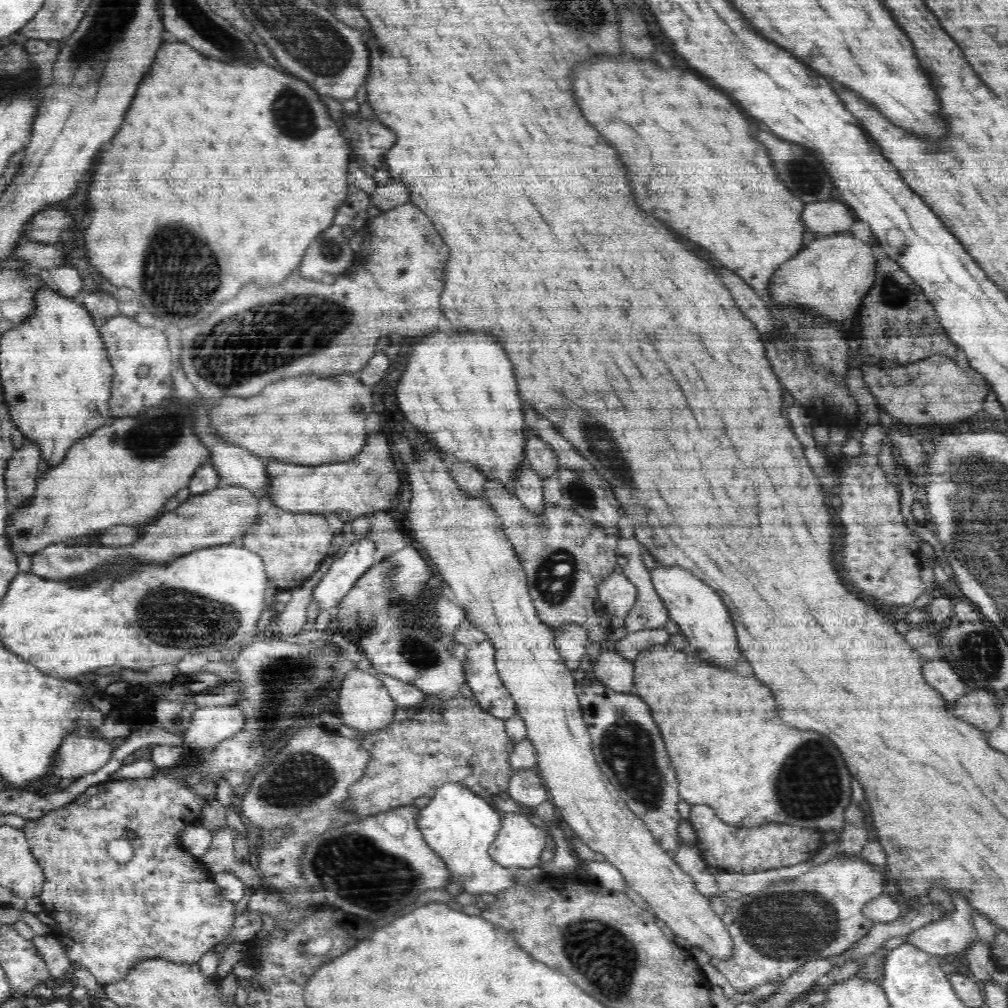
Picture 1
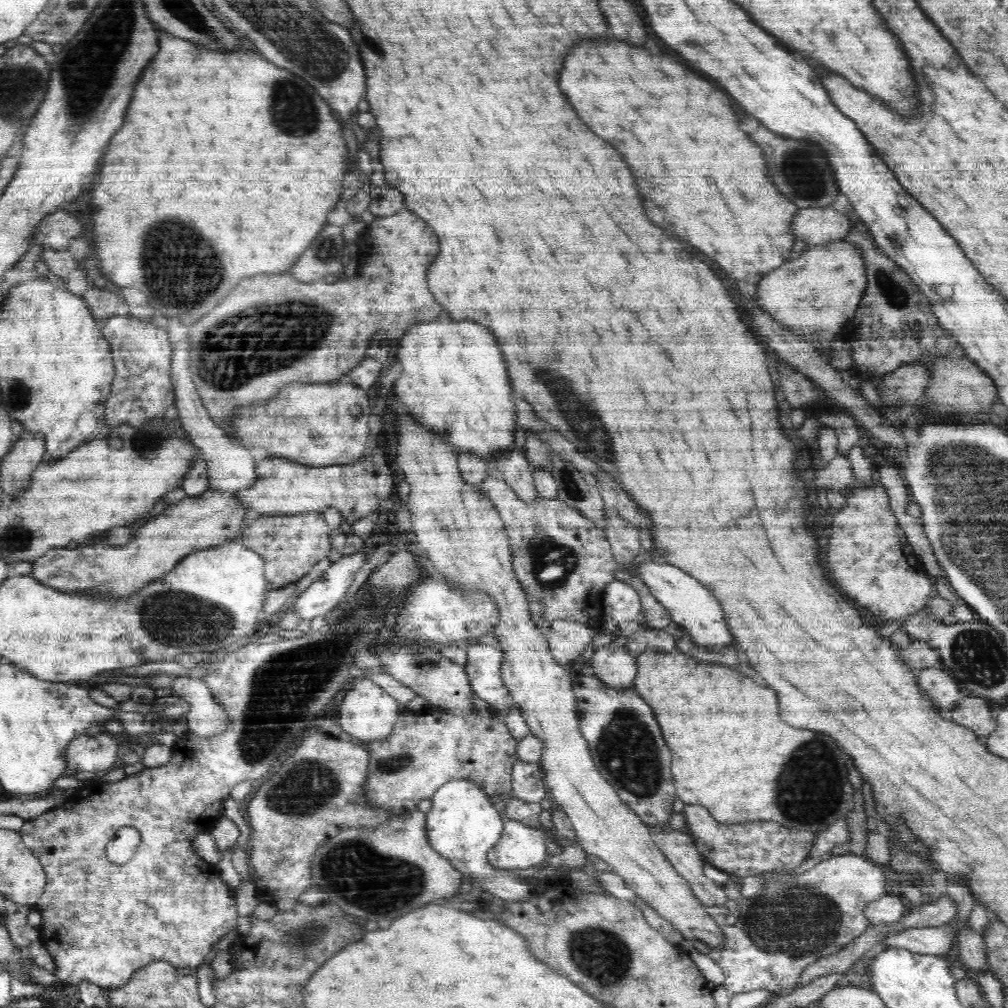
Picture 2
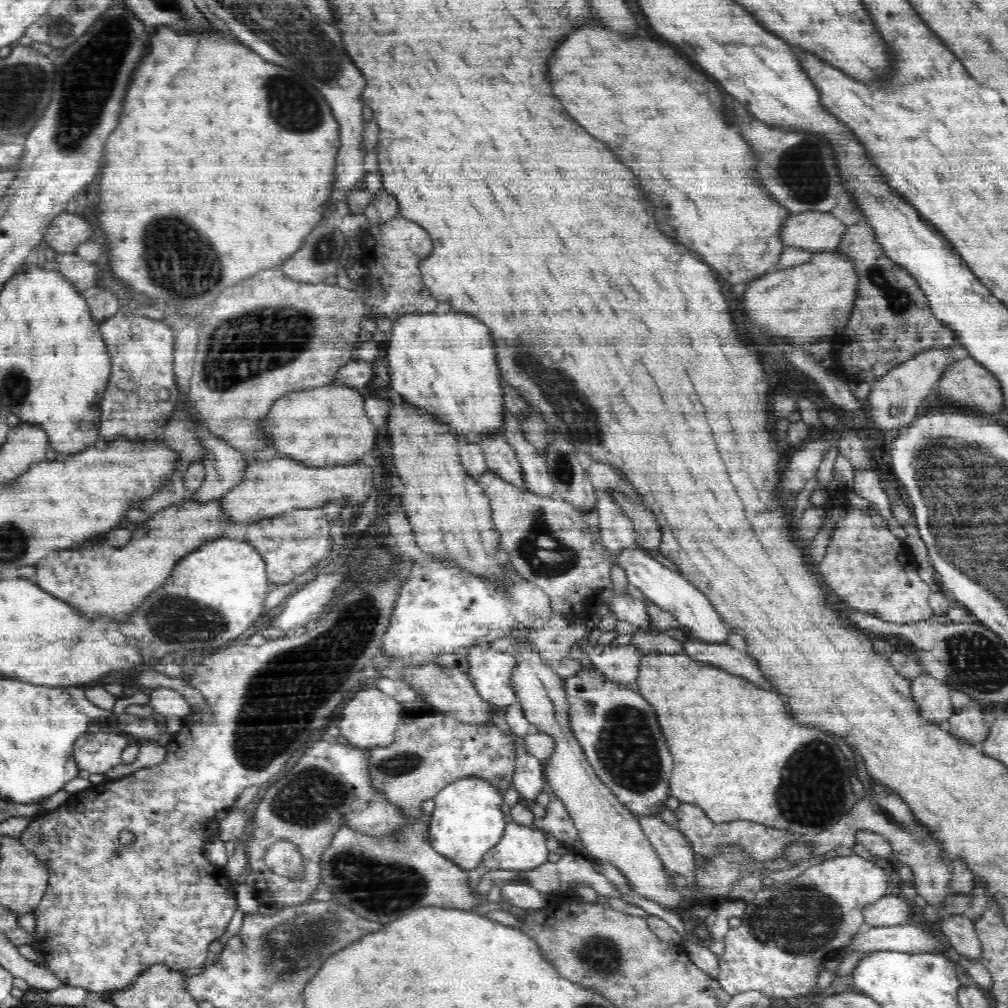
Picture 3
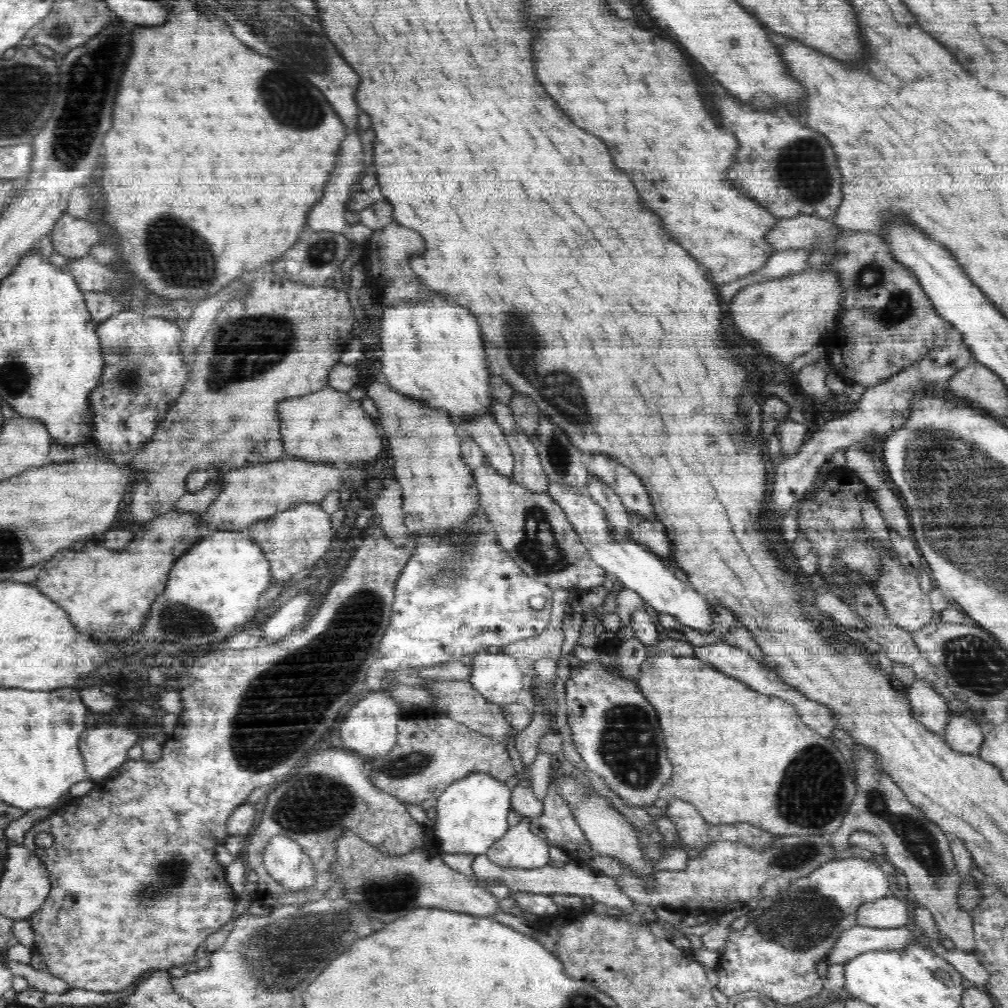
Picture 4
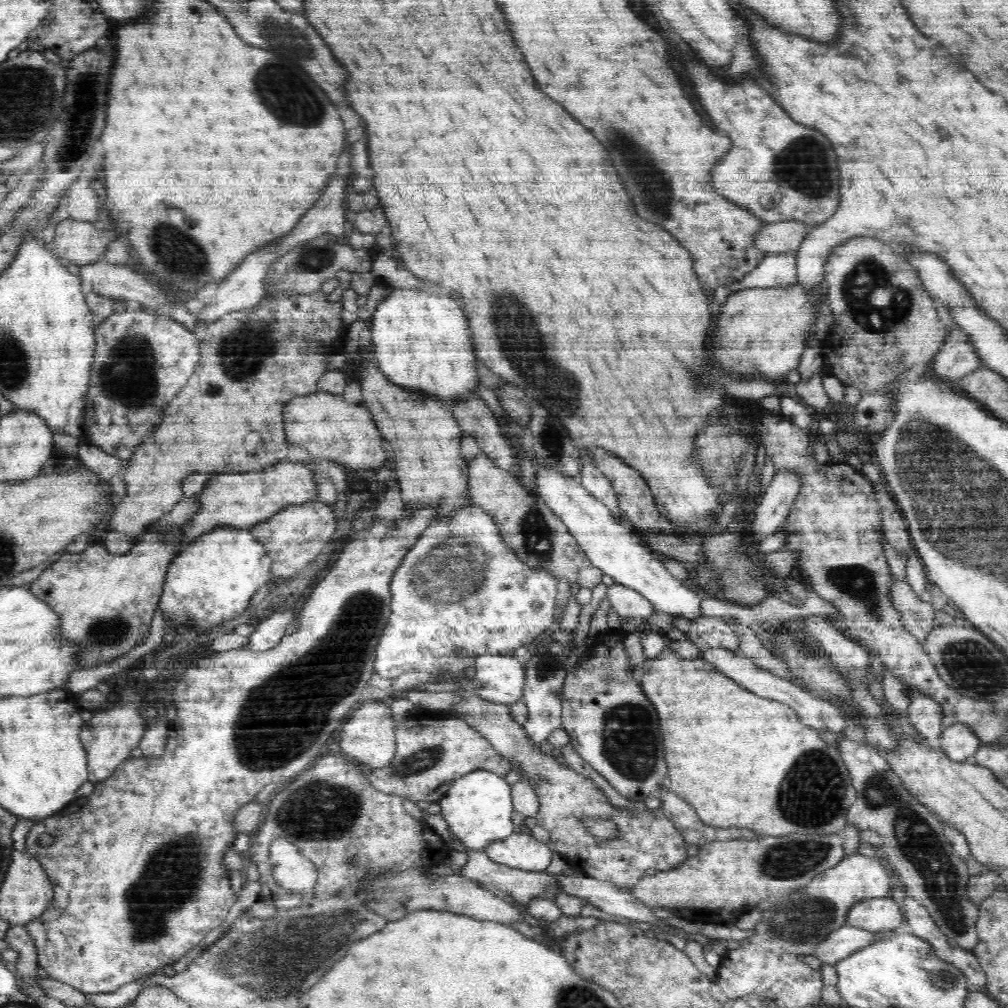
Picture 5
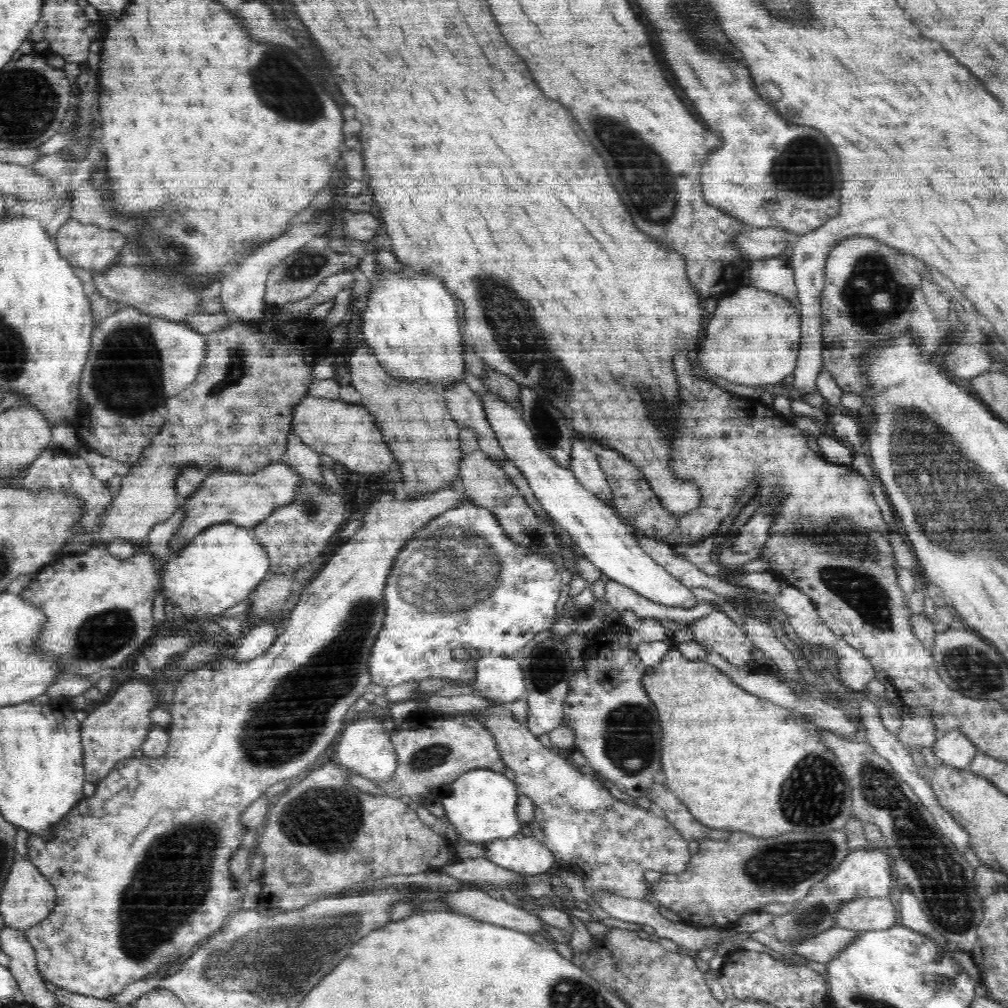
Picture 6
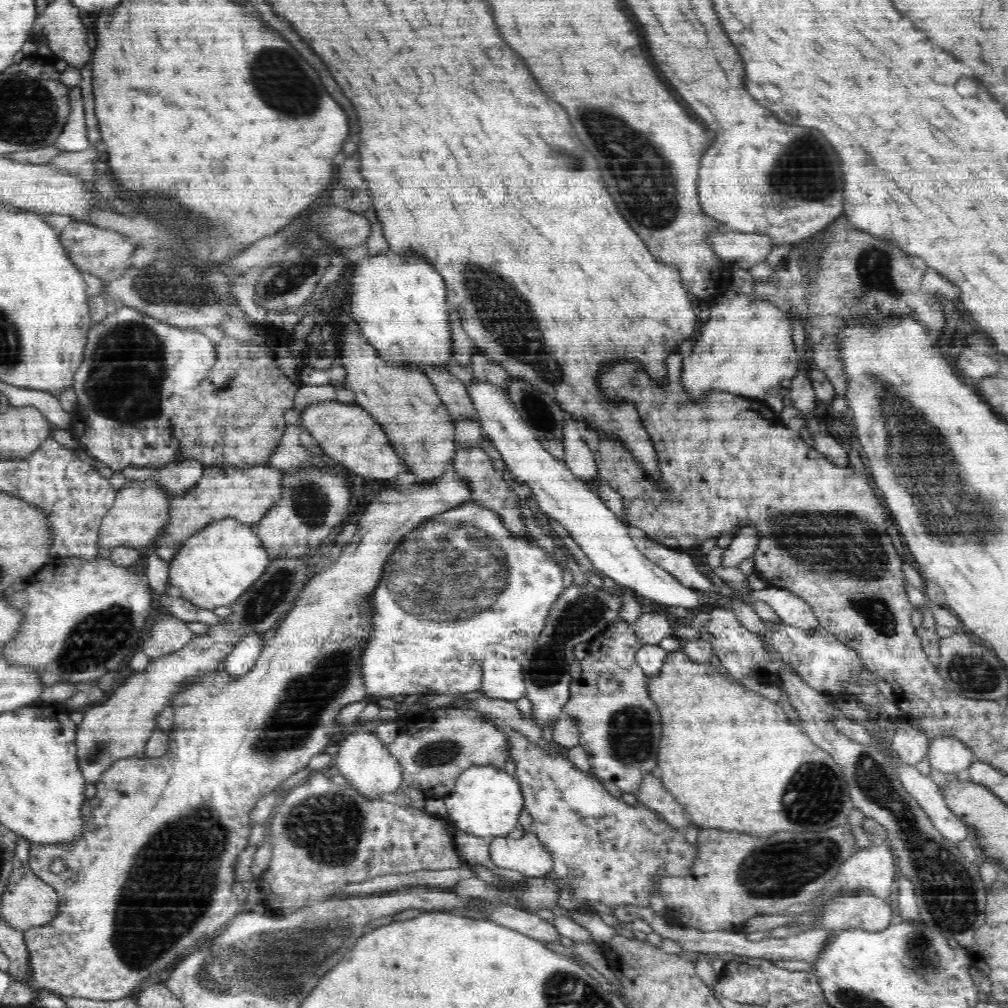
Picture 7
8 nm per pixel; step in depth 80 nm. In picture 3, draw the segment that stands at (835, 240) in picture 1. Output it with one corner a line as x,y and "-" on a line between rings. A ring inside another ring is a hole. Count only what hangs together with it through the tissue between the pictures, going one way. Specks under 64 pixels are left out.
838,249
812,252
812,257
803,264
768,272
748,284
741,298
744,318
770,338
805,348
845,327
853,315
860,280
854,260
842,255

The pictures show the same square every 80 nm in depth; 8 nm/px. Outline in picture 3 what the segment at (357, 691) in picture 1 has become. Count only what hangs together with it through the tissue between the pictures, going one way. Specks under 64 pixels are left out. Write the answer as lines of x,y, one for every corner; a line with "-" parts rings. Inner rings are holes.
376,686
357,692
354,700
344,708
344,720
338,725
342,736
348,740
348,744
367,751
374,746
390,745
401,719
400,710
404,710
400,708
400,703
380,689
376,690

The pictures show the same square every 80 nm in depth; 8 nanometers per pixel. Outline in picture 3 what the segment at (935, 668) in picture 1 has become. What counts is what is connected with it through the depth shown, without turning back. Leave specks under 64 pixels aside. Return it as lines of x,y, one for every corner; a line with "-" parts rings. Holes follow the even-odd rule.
923,672
911,682
914,686
914,699
919,711
928,722
936,720
936,724
945,725
946,720
956,711
952,701
952,686
934,679

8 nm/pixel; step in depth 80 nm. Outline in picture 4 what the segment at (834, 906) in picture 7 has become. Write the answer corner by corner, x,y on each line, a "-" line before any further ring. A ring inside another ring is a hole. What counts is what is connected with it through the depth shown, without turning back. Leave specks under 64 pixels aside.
894,896
883,897
858,908
857,924
872,928
898,928
908,922
910,909
909,901
902,902

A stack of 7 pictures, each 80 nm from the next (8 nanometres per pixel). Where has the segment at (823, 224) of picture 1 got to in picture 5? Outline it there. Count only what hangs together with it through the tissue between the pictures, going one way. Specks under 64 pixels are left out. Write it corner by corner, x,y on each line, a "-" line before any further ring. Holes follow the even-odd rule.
797,220
774,224
768,222
756,231
752,242
755,248
766,254
795,251
811,230
812,227

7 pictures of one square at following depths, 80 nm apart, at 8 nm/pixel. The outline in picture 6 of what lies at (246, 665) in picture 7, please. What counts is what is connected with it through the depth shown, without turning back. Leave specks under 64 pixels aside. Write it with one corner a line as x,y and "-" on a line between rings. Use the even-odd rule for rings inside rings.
262,623
246,629
245,633
245,636
236,640
233,645
235,646
233,660
252,660
260,656
271,647
280,630
276,629
276,623

